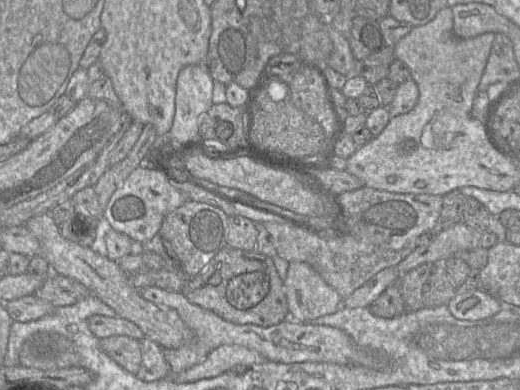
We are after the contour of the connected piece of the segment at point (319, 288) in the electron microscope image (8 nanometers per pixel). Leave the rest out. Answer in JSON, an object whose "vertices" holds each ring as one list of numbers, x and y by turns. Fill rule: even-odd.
{"vertices":[[289,262,283,283,289,308,285,321,309,323,338,311,342,297,309,264]]}

